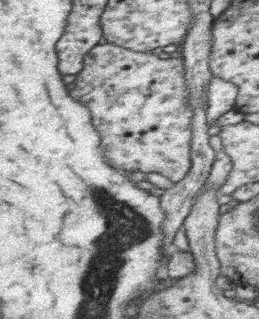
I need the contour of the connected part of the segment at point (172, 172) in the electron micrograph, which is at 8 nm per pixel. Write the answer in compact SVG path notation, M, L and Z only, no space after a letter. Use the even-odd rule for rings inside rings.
M111 42L94 46L85 56L83 68L69 86L70 95L82 102L92 116L93 127L101 135L101 148L108 163L122 171L157 172L174 183L183 180L192 165L191 122L194 112L189 104L190 90L187 86L184 58L163 59L151 52L135 52Z

